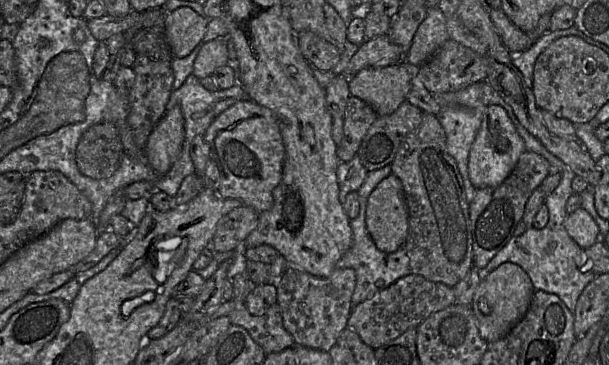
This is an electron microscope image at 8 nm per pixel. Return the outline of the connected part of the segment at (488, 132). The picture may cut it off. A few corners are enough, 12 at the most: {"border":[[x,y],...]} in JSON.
{"border":[[486,106],[469,154],[476,189],[499,186],[525,142],[506,110]]}

